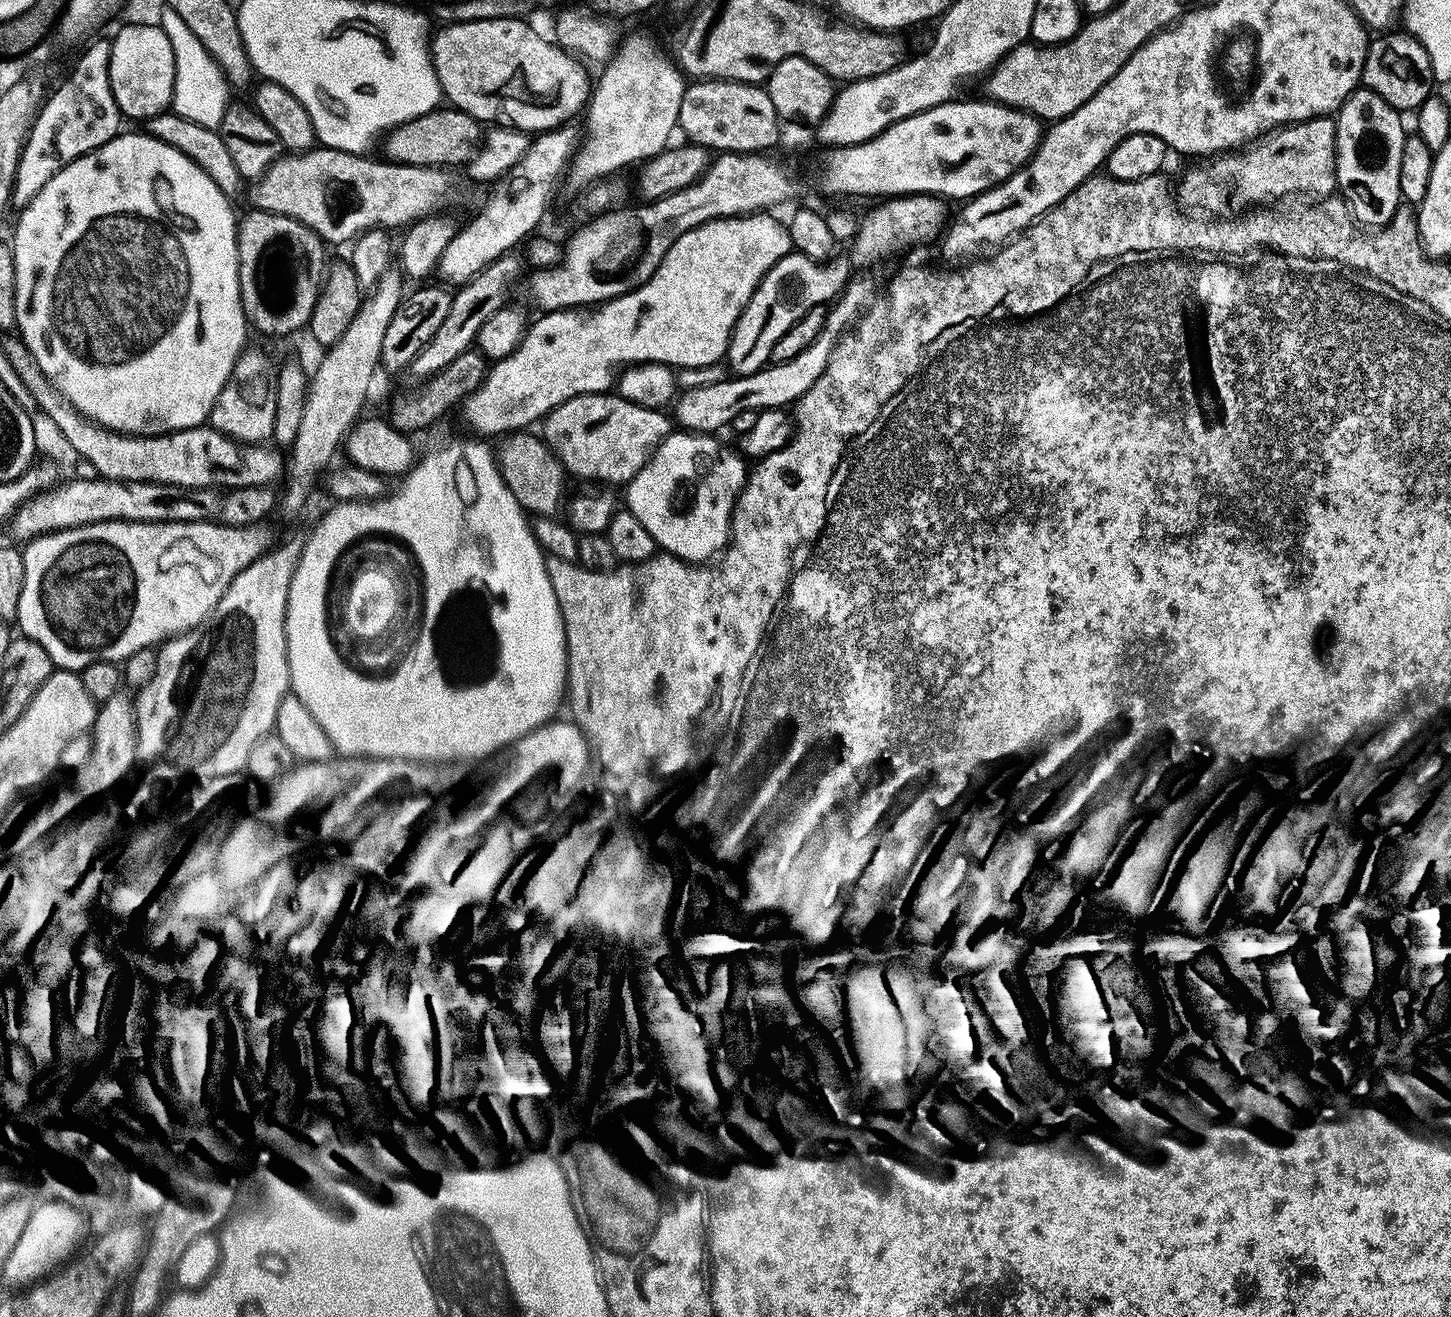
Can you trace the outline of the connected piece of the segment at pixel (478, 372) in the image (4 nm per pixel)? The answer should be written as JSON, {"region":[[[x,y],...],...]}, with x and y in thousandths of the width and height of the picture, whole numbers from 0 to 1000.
{"region":[[[329,266],[322,267],[318,272],[310,275],[310,278],[307,278],[307,281],[305,281],[301,285],[287,291],[287,295],[277,298],[270,307],[270,324],[279,330],[294,327],[297,322],[302,321],[314,307],[319,308],[325,298],[331,297],[336,288],[337,282],[337,274],[332,268]]]}

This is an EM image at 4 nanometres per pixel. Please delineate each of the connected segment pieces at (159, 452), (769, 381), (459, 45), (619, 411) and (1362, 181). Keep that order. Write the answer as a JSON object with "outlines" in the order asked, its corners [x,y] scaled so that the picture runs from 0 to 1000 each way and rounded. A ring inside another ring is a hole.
{"outlines":[[[[31,285],[22,289],[19,295],[21,299],[23,299],[25,311],[36,318],[37,323],[44,330],[45,336],[53,343],[52,345],[65,354],[72,364],[162,372],[187,371],[192,368],[193,361],[197,358],[196,344],[195,346],[188,339],[165,337],[145,323],[116,328],[115,331],[86,331],[60,319]]],[[[588,212],[578,227],[575,229],[575,233],[573,235],[574,237],[570,238],[568,249],[564,254],[564,257],[555,267],[550,269],[541,276],[526,279],[525,282],[519,285],[496,289],[494,292],[485,292],[483,295],[476,295],[471,301],[469,300],[465,304],[465,321],[471,327],[478,330],[496,330],[498,325],[501,326],[504,323],[506,317],[509,317],[509,314],[543,311],[551,307],[553,301],[562,292],[564,287],[568,283],[579,256],[595,239],[604,222],[605,219],[604,219],[602,213]]],[[[360,14],[309,17],[297,28],[298,49],[300,51],[303,68],[312,83],[324,87],[331,96],[350,96],[365,102],[382,100],[394,95],[397,87],[405,83],[409,69],[406,52],[394,39],[389,39],[380,30],[374,30]]],[[[403,299],[398,302],[393,302],[392,304],[389,304],[387,308],[385,308],[378,315],[374,322],[374,324],[375,324],[374,333],[375,336],[378,338],[378,342],[386,349],[387,352],[389,354],[389,358],[392,362],[398,361],[398,363],[400,364],[400,366],[410,366],[414,369],[425,369],[425,368],[432,369],[435,368],[436,364],[448,352],[449,347],[451,346],[453,342],[460,336],[461,331],[464,330],[465,322],[462,318],[461,314],[460,316],[459,314],[460,312],[454,310],[443,310],[442,307],[438,307],[436,304],[431,304],[427,299],[422,299],[422,301],[419,301],[416,301],[416,299]]],[[[939,65],[935,67],[930,75],[924,80],[920,89],[922,99],[921,112],[921,139],[926,151],[932,159],[935,169],[943,175],[950,175],[959,169],[966,157],[966,117],[971,101],[968,100],[968,89],[962,85],[950,71]]]]}

